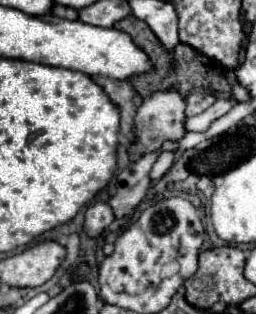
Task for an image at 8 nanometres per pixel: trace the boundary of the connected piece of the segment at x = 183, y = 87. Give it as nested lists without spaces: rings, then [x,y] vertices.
[[[127,16],[123,20],[119,20],[115,24],[117,30],[123,30],[127,34],[133,36],[135,44],[141,46],[149,58],[153,60],[153,72],[147,72],[147,74],[137,74],[131,78],[131,84],[133,88],[137,88],[137,92],[143,96],[143,98],[149,98],[153,92],[159,92],[159,90],[177,90],[183,98],[187,96],[187,92],[195,90],[195,88],[207,88],[211,92],[223,92],[223,94],[233,94],[233,84],[229,84],[227,80],[227,70],[207,58],[205,54],[201,54],[199,50],[191,48],[189,44],[183,44],[183,42],[177,42],[177,46],[173,50],[167,50],[161,46],[161,42],[157,40],[157,36],[149,30],[147,32],[147,24],[135,16]]]

